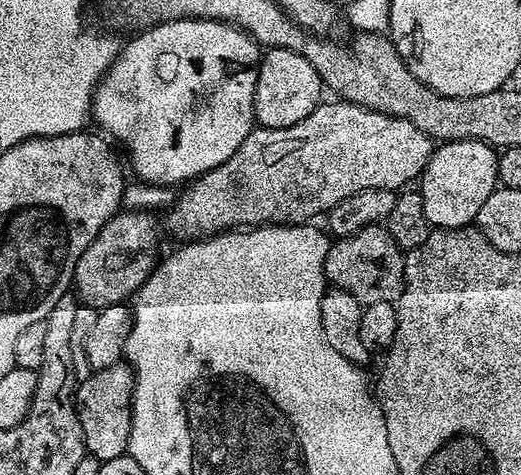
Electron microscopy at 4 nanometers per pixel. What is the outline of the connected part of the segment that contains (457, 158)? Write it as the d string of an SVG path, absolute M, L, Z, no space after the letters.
M457 140L436 145L435 151L431 153L429 164L421 175L421 181L418 183L420 186L417 186L417 193L425 204L428 227L441 230L461 230L470 227L474 223L477 212L481 212L481 204L485 204L485 199L499 186L498 163L499 155L496 147L491 146L488 142Z

